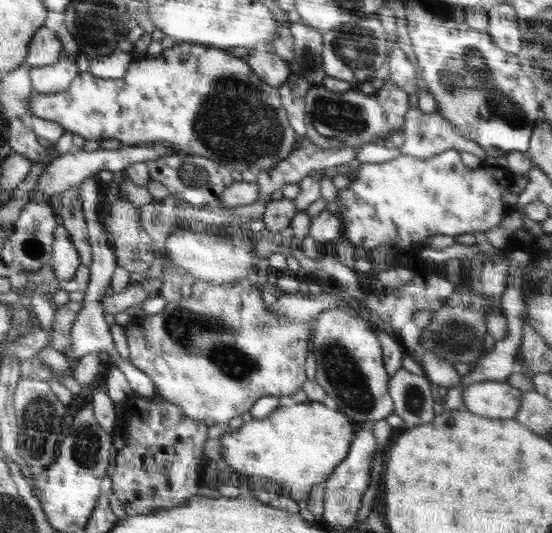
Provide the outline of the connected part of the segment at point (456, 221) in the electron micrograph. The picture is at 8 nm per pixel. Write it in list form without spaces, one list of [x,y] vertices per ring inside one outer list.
[[[448,149],[429,159],[400,154],[383,163],[362,163],[349,177],[349,186],[339,189],[337,195],[341,197],[342,238],[351,241],[355,247],[367,250],[386,244],[406,250],[412,244],[426,242],[427,237],[434,235],[454,236],[493,229],[509,211],[501,202],[501,197],[507,193],[515,178],[508,168],[487,164],[479,168],[467,167],[457,149]]]

